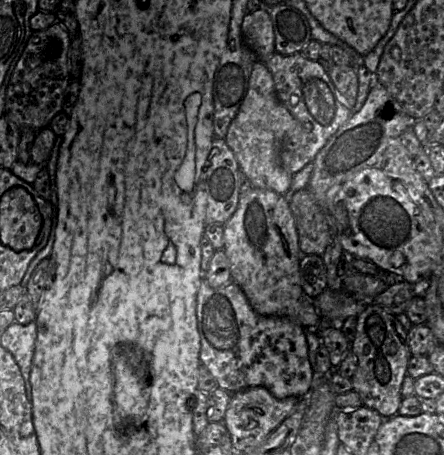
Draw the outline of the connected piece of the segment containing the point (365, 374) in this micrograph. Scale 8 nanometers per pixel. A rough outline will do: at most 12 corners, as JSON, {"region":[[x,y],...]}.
{"region":[[395,315],[356,317],[352,390],[384,419],[398,414],[412,354]]}

